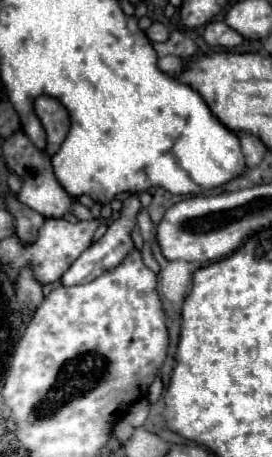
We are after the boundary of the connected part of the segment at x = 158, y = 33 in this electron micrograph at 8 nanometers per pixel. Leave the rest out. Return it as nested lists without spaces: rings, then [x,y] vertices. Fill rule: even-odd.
[[[153,23],[145,33],[151,41],[167,41],[167,37],[169,37],[169,31],[165,29],[163,23]]]

